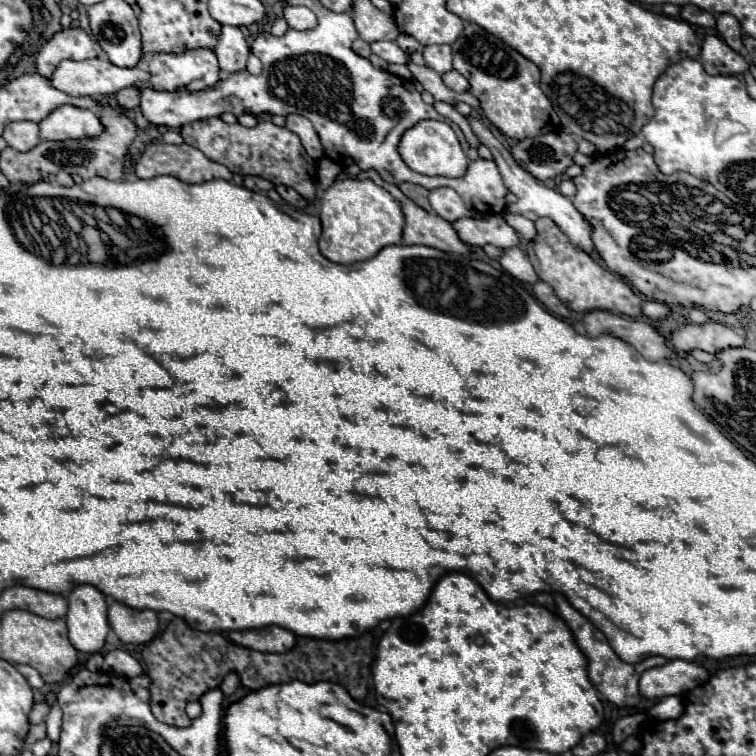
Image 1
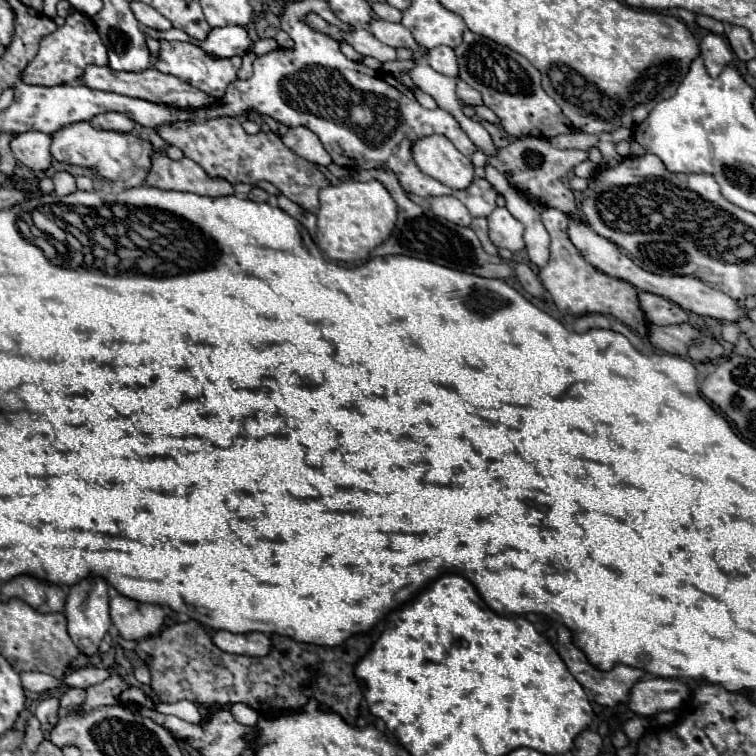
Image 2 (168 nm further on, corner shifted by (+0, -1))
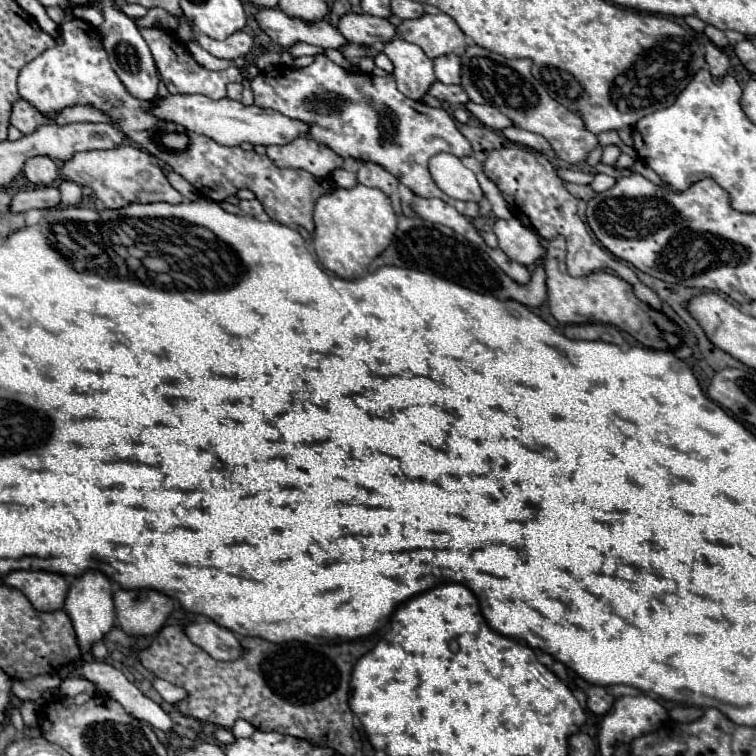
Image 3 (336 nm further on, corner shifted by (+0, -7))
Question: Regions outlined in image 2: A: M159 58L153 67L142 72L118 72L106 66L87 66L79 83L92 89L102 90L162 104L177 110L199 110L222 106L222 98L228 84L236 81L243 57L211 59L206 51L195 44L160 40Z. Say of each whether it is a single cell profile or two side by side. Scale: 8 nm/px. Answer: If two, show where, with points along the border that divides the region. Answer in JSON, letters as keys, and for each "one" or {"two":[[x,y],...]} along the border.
{"A":{"two":[[152,67],[164,73],[175,75],[207,94],[217,96],[220,99]]}}

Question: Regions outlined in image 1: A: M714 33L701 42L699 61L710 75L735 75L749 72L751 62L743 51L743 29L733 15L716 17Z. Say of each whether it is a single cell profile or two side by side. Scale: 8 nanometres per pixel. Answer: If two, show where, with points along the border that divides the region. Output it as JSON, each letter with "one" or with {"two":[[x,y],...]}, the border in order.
{"A":{"two":[[714,32],[734,50],[741,52]]}}

